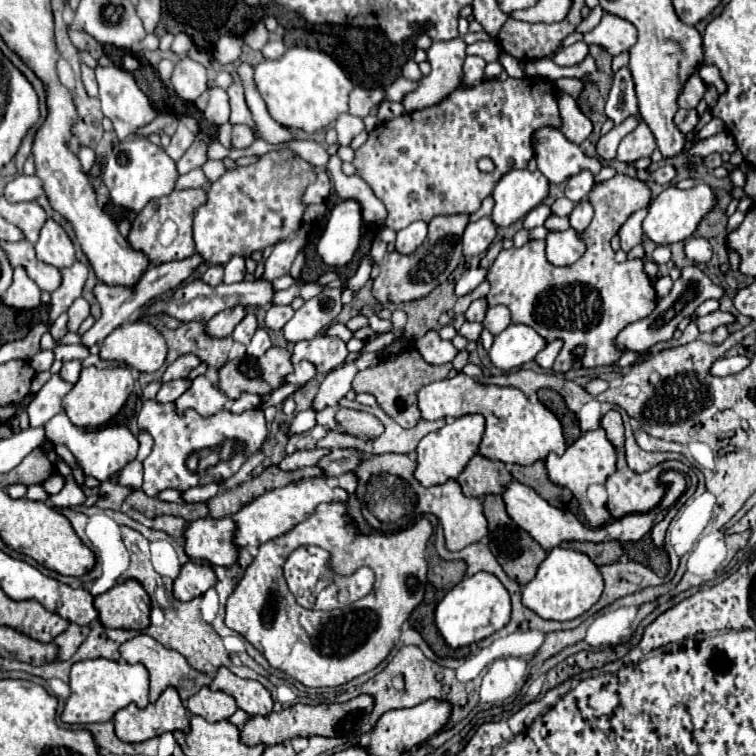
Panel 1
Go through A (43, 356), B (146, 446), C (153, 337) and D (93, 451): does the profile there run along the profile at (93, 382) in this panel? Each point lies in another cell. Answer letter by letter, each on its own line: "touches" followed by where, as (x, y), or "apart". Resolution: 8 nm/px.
A: apart
B: apart
C: touches (130, 367)
D: touches (82, 427)

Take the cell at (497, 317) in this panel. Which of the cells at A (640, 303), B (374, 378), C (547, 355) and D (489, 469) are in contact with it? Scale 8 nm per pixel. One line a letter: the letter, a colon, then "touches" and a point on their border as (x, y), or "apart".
A: touches (505, 307)
B: apart
C: apart
D: apart

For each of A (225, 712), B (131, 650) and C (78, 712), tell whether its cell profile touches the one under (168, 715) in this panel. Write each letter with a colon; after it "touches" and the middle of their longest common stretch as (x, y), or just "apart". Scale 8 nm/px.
A: touches (187, 708)
B: touches (165, 689)
C: touches (127, 705)

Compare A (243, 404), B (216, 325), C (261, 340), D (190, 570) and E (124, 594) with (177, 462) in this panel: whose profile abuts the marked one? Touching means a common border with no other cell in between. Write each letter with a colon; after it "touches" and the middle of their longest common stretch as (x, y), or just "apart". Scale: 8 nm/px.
A: touches (243, 412)
B: apart
C: apart
D: apart
E: apart

